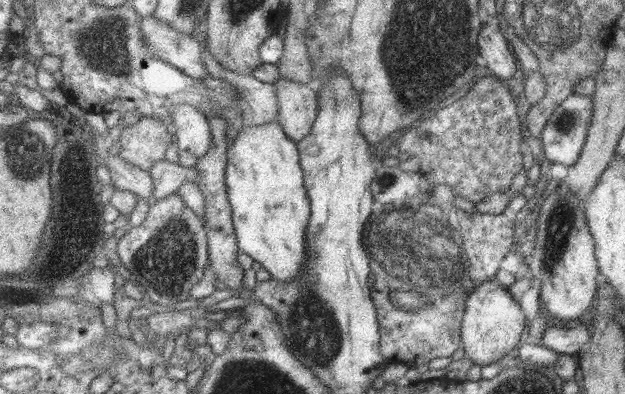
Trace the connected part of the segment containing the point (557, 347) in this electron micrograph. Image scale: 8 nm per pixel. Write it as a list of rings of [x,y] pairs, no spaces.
[[[580,324],[567,330],[549,325],[545,329],[540,344],[545,345],[554,353],[579,357],[589,347],[591,338],[592,336],[588,333],[586,325]]]

